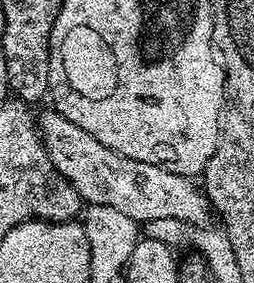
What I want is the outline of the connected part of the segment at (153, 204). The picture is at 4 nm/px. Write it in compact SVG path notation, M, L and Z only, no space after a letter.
M55 109L39 114L37 126L54 169L71 183L85 204L117 208L122 215L137 223L174 218L184 225L190 223L189 226L202 227L209 222L211 205L203 190L191 178L174 175L158 164L118 155Z

